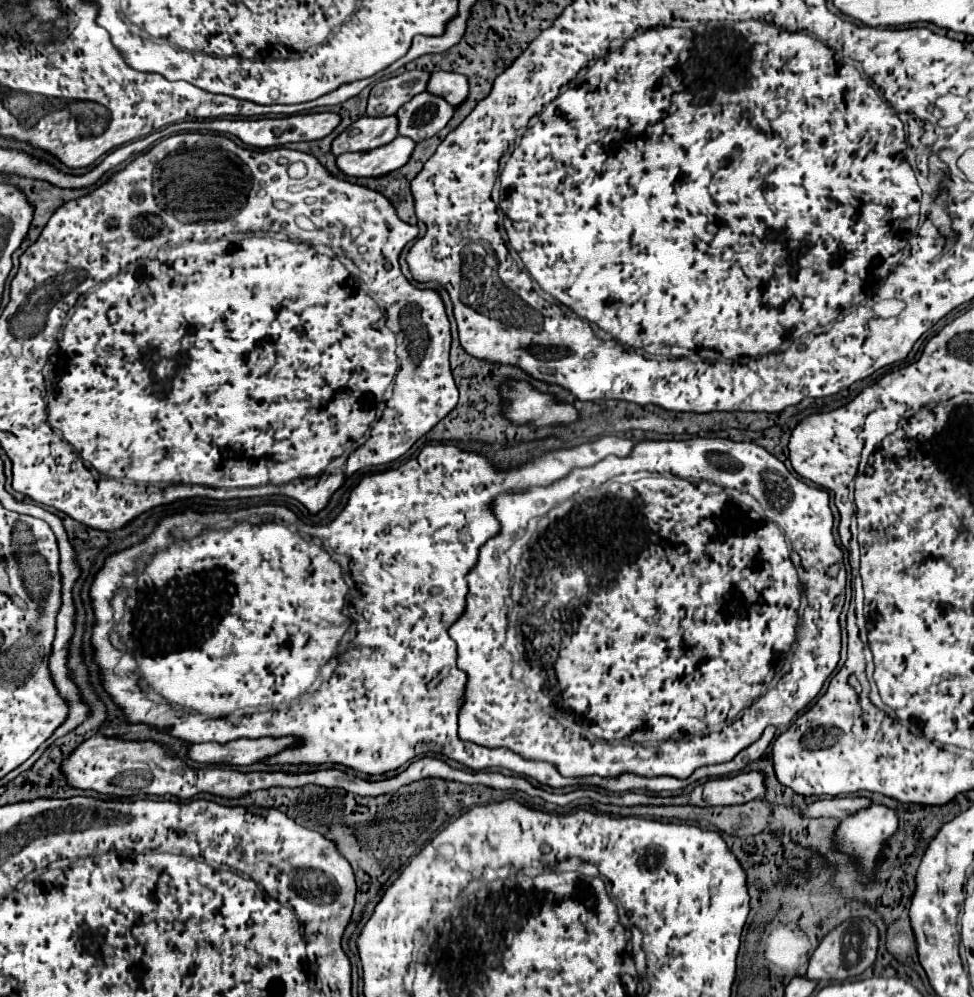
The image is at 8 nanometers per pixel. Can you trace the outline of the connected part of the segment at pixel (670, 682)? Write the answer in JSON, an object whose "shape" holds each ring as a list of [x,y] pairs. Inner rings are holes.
{"shape":[[[693,437],[693,439],[687,439],[687,441],[643,441],[643,443],[637,443],[637,445],[635,445],[635,449],[633,449],[633,453],[631,453],[631,455],[629,455],[629,457],[615,457],[615,455],[609,455],[609,457],[605,457],[605,459],[603,459],[603,461],[599,461],[599,463],[595,463],[595,465],[591,465],[591,467],[583,467],[583,469],[573,469],[573,471],[571,471],[571,473],[569,473],[569,475],[567,475],[567,477],[565,477],[565,481],[563,481],[563,479],[561,479],[561,481],[557,481],[557,483],[553,483],[553,485],[549,485],[549,487],[533,487],[533,489],[529,489],[529,491],[523,491],[523,493],[505,493],[505,495],[499,495],[499,497],[497,497],[497,499],[495,499],[495,503],[493,503],[493,511],[495,511],[495,517],[497,517],[497,519],[499,519],[499,523],[501,523],[501,533],[499,533],[499,535],[497,535],[497,537],[493,537],[493,539],[489,539],[489,541],[487,541],[487,543],[485,543],[485,545],[483,545],[483,547],[481,547],[481,551],[479,551],[479,561],[477,561],[477,565],[475,565],[475,567],[473,567],[473,569],[471,569],[471,571],[469,571],[469,573],[467,573],[467,583],[469,583],[469,593],[467,593],[467,605],[465,605],[465,611],[463,611],[463,615],[461,615],[461,617],[459,617],[459,619],[457,619],[457,621],[455,621],[455,623],[453,623],[453,625],[451,625],[451,627],[449,627],[449,637],[451,637],[451,639],[453,639],[453,641],[455,641],[455,643],[457,643],[457,655],[459,655],[459,657],[457,657],[457,667],[459,667],[459,669],[461,669],[461,671],[465,671],[465,673],[467,673],[467,689],[465,689],[465,703],[463,703],[463,707],[461,707],[461,711],[459,711],[459,737],[461,737],[461,739],[463,739],[463,741],[471,741],[471,743],[477,743],[477,745],[485,745],[485,747],[507,747],[507,749],[511,749],[511,751],[515,751],[515,753],[519,753],[519,755],[523,755],[523,757],[525,757],[525,759],[537,759],[537,761],[549,761],[549,763],[555,763],[555,765],[557,765],[557,769],[559,769],[559,773],[563,773],[563,775],[565,775],[565,777],[579,777],[579,775],[601,775],[601,777],[607,777],[607,775],[619,775],[619,773],[625,773],[625,771],[631,771],[631,773],[637,773],[637,775],[645,775],[645,777],[657,777],[657,775],[669,775],[669,777],[679,777],[679,779],[685,779],[685,777],[689,777],[689,775],[691,775],[691,773],[693,773],[693,771],[695,771],[695,769],[697,769],[697,767],[703,767],[703,765],[715,765],[715,763],[725,763],[725,761],[731,761],[731,759],[733,759],[733,757],[735,757],[735,755],[737,755],[737,753],[739,753],[739,751],[741,751],[741,749],[745,749],[745,747],[749,747],[749,745],[751,745],[751,743],[755,743],[755,741],[757,741],[757,739],[759,739],[759,735],[761,735],[761,733],[763,733],[763,729],[765,729],[765,727],[769,727],[769,725],[775,725],[775,727],[781,727],[781,725],[789,725],[789,723],[791,723],[791,719],[793,719],[793,717],[795,717],[795,715],[797,715],[797,713],[799,713],[799,711],[801,711],[801,709],[805,709],[805,707],[807,707],[807,705],[809,705],[809,703],[811,703],[811,701],[813,701],[813,699],[815,699],[815,695],[817,695],[817,693],[819,693],[819,691],[821,691],[821,687],[823,687],[823,683],[825,683],[825,679],[827,679],[827,677],[829,677],[829,675],[831,675],[831,673],[833,673],[833,669],[835,669],[835,667],[837,667],[837,663],[839,663],[839,651],[841,651],[841,629],[839,629],[839,615],[841,615],[841,609],[843,609],[843,603],[845,603],[845,565],[843,565],[843,551],[841,551],[841,549],[839,549],[839,547],[837,547],[837,545],[835,545],[835,539],[833,539],[833,533],[831,533],[831,531],[833,531],[833,515],[831,515],[831,509],[829,509],[829,493],[827,493],[827,491],[825,491],[825,489],[819,489],[819,487],[813,487],[813,485],[805,485],[805,483],[803,483],[803,481],[801,481],[801,479],[797,479],[797,477],[795,477],[795,475],[791,475],[791,473],[789,473],[789,471],[787,471],[787,467],[785,467],[785,465],[783,465],[783,463],[781,463],[781,461],[779,461],[779,459],[775,459],[775,457],[773,457],[773,455],[771,455],[771,453],[769,453],[769,451],[765,451],[765,449],[763,449],[763,447],[759,447],[759,445],[755,445],[755,443],[735,443],[735,441],[729,441],[729,439],[715,439],[715,437],[709,437],[709,439],[703,439],[703,437]],[[639,469],[640,469],[640,471],[645,471],[645,470],[646,470],[646,471],[653,471],[653,473],[647,473],[647,472],[646,472],[646,474],[643,474],[643,475],[644,475],[644,477],[646,477],[646,476],[647,476],[647,475],[649,475],[649,476],[656,476],[656,473],[673,473],[673,475],[667,475],[667,477],[663,477],[663,475],[657,475],[657,477],[647,477],[647,479],[639,479],[639,481],[633,481],[633,483],[627,483],[627,485],[621,485],[621,483],[610,483],[610,479],[613,479],[613,477],[617,477],[617,475],[620,475],[620,474],[623,474],[623,473],[635,473],[635,471],[639,471]],[[727,487],[731,487],[731,489],[737,489],[737,491],[741,491],[741,493],[749,493],[749,495],[751,495],[751,497],[755,497],[755,499],[757,499],[757,501],[759,501],[759,503],[761,503],[761,509],[763,509],[763,513],[767,513],[767,521],[769,521],[769,523],[761,523],[761,521],[759,521],[759,519],[757,519],[757,517],[755,517],[755,515],[753,515],[753,511],[749,511],[749,509],[747,509],[747,507],[743,507],[743,505],[737,505],[737,503],[735,503],[735,501],[733,501],[733,499],[731,499],[731,497],[727,497],[727,493],[725,493],[725,491],[723,491],[723,489],[727,489]],[[783,535],[785,535],[785,539],[787,539],[787,541],[789,541],[789,547],[791,547],[791,551],[795,551],[795,553],[797,553],[797,555],[799,555],[799,565],[801,565],[801,567],[803,567],[803,569],[805,569],[805,571],[807,571],[807,581],[805,581],[805,583],[803,583],[803,587],[801,587],[801,583],[799,583],[799,577],[797,577],[797,571],[795,571],[795,565],[793,565],[793,563],[791,563],[791,557],[789,557],[789,555],[791,555],[791,553],[789,553],[789,549],[787,549],[787,543],[785,543],[785,539],[783,539]],[[516,565],[517,565],[517,569],[515,569],[515,577],[513,577],[513,583],[515,583],[515,585],[513,585],[513,587],[511,587],[511,584],[512,584],[512,577],[511,577],[511,575],[510,575],[510,573],[509,573],[509,567],[510,567],[510,566],[516,566]],[[801,589],[803,589],[803,595],[805,595],[805,599],[807,599],[807,607],[805,607],[805,611],[803,611],[803,615],[799,615],[799,621],[797,621],[797,607],[799,607],[799,597],[801,597]],[[510,591],[511,591],[511,599],[513,599],[513,603],[515,603],[515,607],[517,607],[517,609],[515,609],[515,611],[513,611],[513,615],[511,615],[511,621],[513,621],[513,623],[515,623],[515,631],[517,631],[517,641],[519,641],[519,643],[535,643],[535,645],[537,645],[537,649],[543,649],[543,651],[541,651],[541,655],[539,655],[539,657],[541,657],[541,659],[543,659],[543,663],[547,663],[547,667],[551,667],[551,669],[549,669],[549,671],[547,671],[547,677],[545,677],[545,681],[543,681],[543,687],[541,687],[541,691],[537,691],[537,693],[533,693],[533,695],[531,695],[531,701],[533,701],[533,703],[537,703],[537,705],[533,705],[533,703],[531,703],[531,701],[529,701],[529,697],[527,697],[527,695],[525,695],[525,687],[523,687],[523,683],[521,683],[521,681],[515,681],[515,679],[513,679],[513,677],[511,677],[511,669],[513,669],[513,661],[511,661],[511,657],[509,657],[509,651],[505,651],[505,649],[503,649],[503,643],[505,643],[505,633],[507,633],[507,605],[506,605],[506,603],[505,603],[505,599],[506,599],[506,597],[508,597],[508,596],[509,596],[509,595],[510,595]],[[795,639],[797,639],[797,649],[795,649],[795,653],[793,653],[793,661],[791,661],[791,669],[789,669],[789,671],[787,671],[787,673],[785,673],[785,675],[783,675],[783,677],[781,677],[781,679],[779,679],[779,681],[777,681],[777,683],[775,683],[775,687],[771,687],[771,683],[773,683],[773,679],[775,679],[775,675],[777,675],[777,671],[779,671],[779,665],[781,665],[781,659],[783,659],[783,655],[785,655],[785,653],[787,653],[787,651],[789,651],[789,645],[791,645],[791,643],[793,643],[793,641],[795,641]],[[567,711],[571,711],[571,713],[575,713],[575,719],[577,719],[577,723],[575,723],[575,725],[571,725],[571,727],[563,727],[563,725],[561,725],[561,723],[559,723],[559,721],[557,721],[557,719],[555,719],[555,717],[551,717],[551,715],[549,715],[549,713],[559,713],[559,715],[563,715],[563,713],[567,713]],[[585,727],[587,727],[587,729],[589,729],[589,731],[591,731],[591,733],[593,733],[593,737],[591,737],[591,739],[587,739],[587,737],[585,737],[585,735],[583,735],[583,731],[585,731]]]}

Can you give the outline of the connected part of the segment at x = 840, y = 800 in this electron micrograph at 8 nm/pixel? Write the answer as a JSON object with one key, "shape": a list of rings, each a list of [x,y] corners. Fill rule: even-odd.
{"shape":[[[835,797],[835,799],[821,799],[805,807],[805,817],[837,817],[843,819],[859,809],[867,809],[871,805],[869,797]]]}

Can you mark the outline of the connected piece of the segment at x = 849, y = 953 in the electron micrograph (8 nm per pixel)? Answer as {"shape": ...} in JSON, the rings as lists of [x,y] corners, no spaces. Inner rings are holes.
{"shape":[[[849,917],[823,937],[823,941],[819,943],[809,961],[807,977],[817,981],[845,981],[849,977],[857,977],[875,963],[877,947],[879,947],[877,925],[869,917]]]}

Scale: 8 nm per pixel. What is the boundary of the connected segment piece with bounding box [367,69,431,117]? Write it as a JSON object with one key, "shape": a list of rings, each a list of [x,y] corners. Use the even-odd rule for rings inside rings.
{"shape":[[[405,71],[397,77],[379,81],[369,95],[367,103],[367,115],[371,117],[383,117],[383,115],[395,115],[397,109],[407,103],[411,97],[427,89],[431,73],[429,71]]]}

